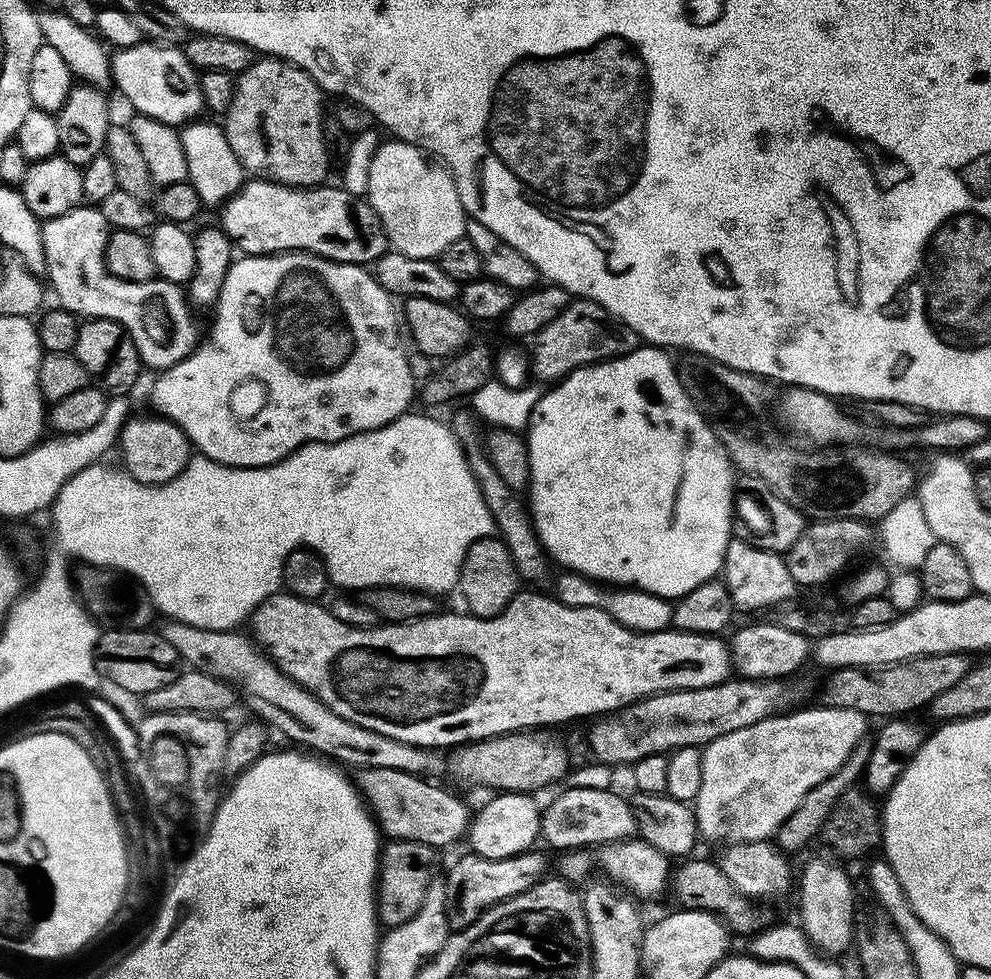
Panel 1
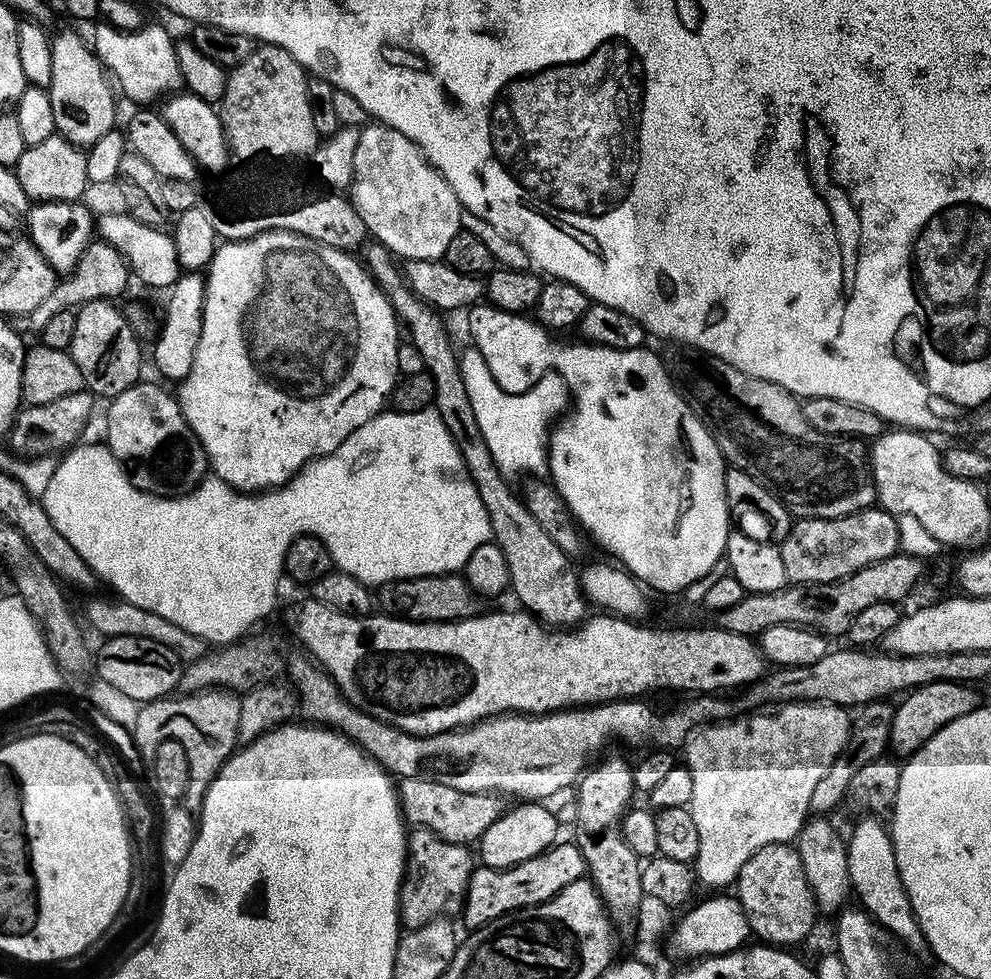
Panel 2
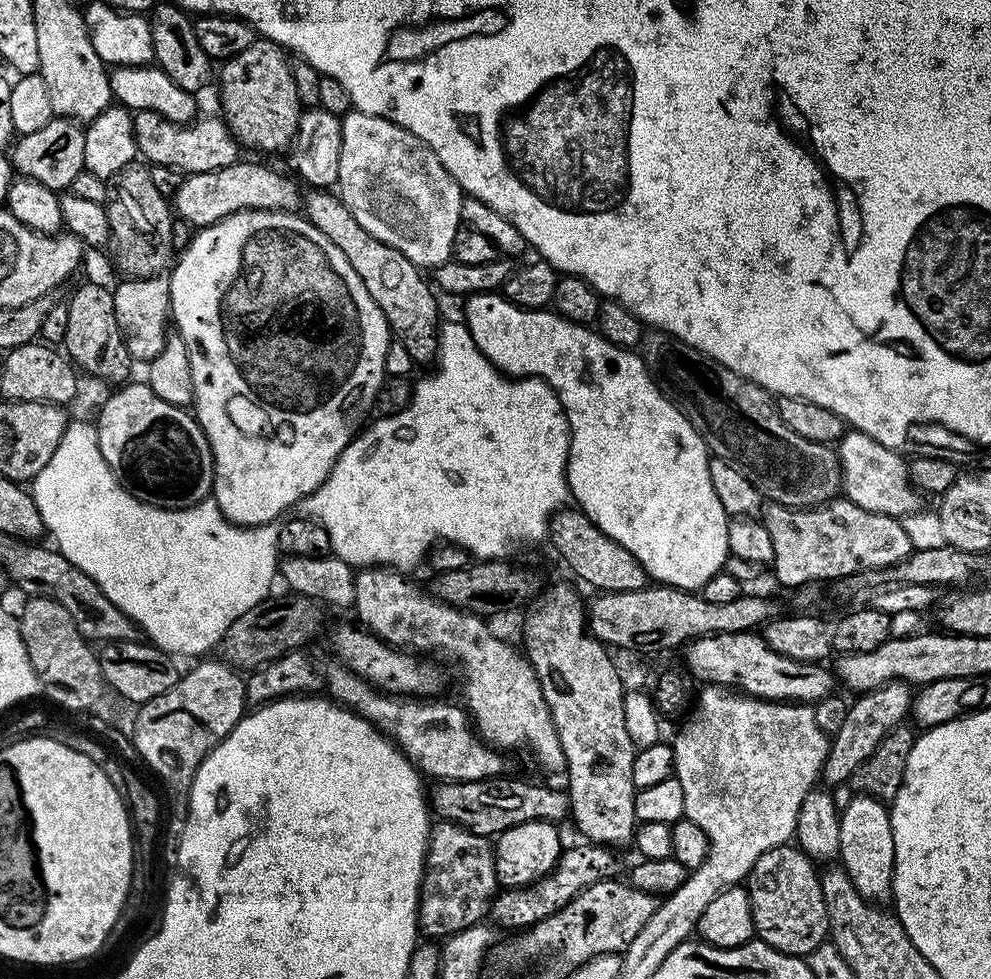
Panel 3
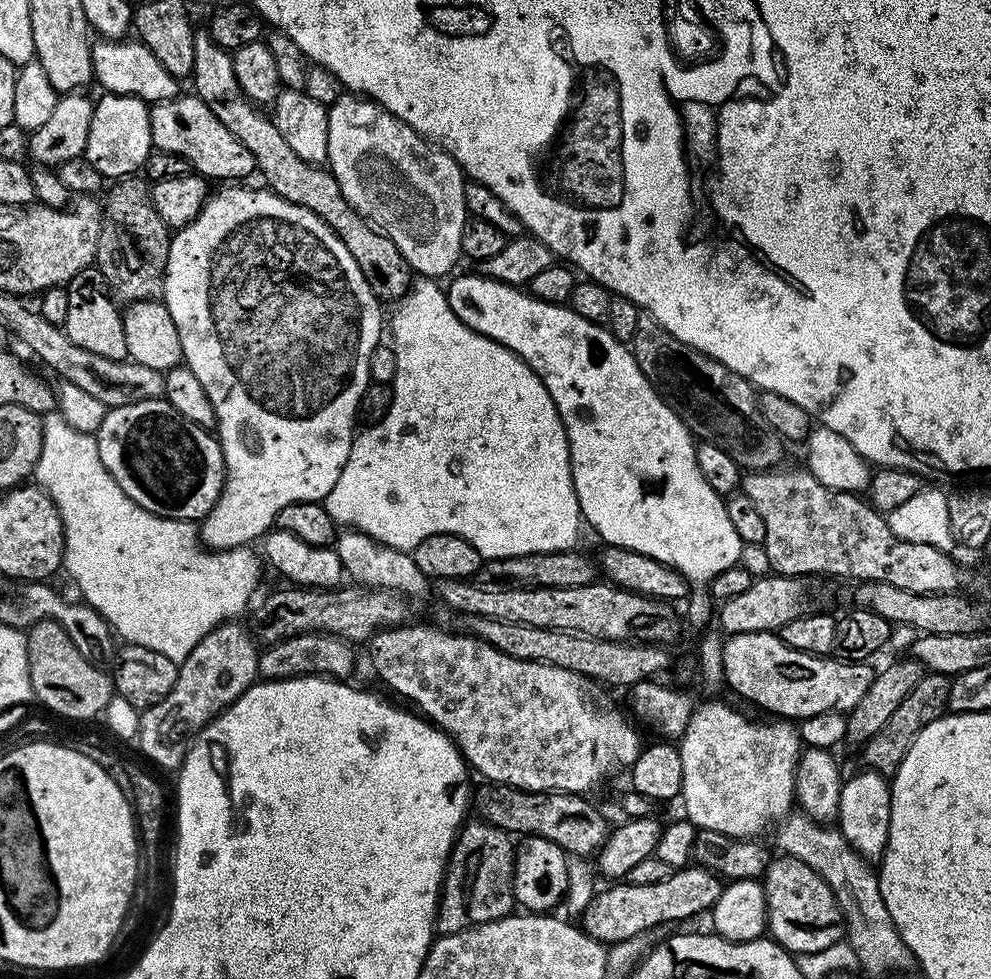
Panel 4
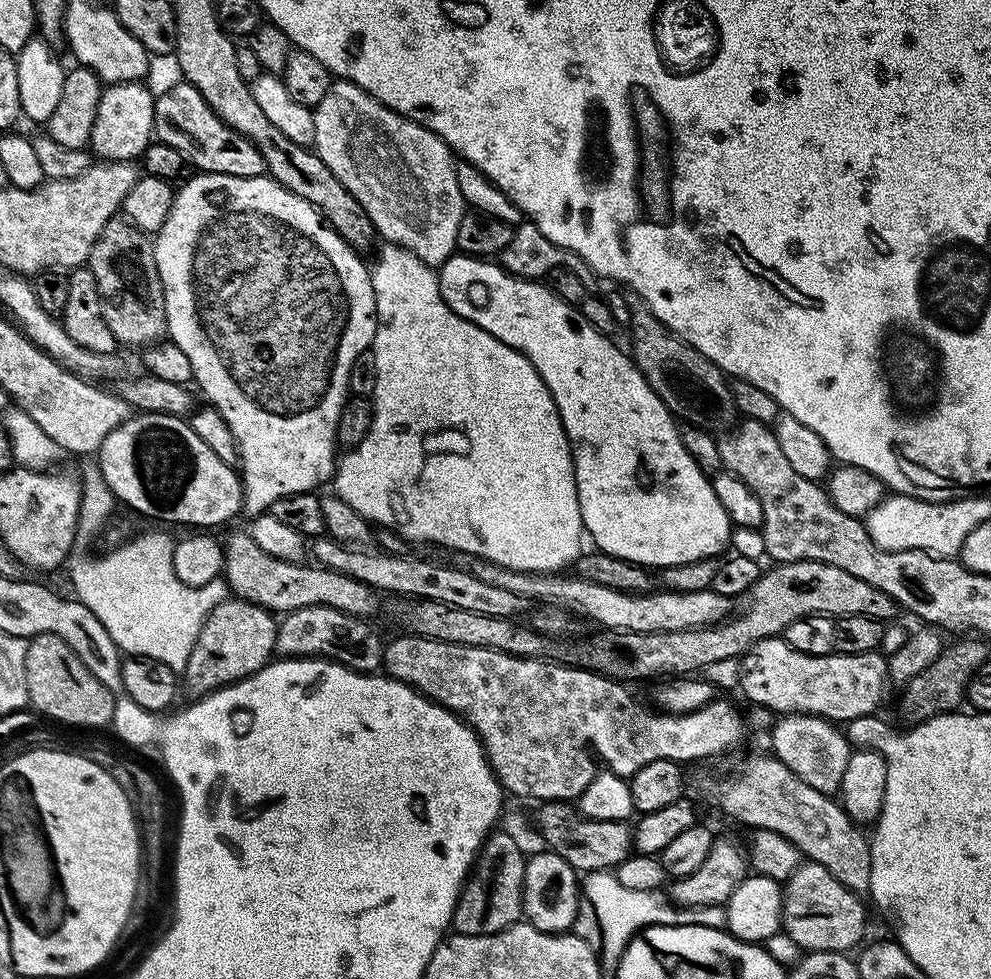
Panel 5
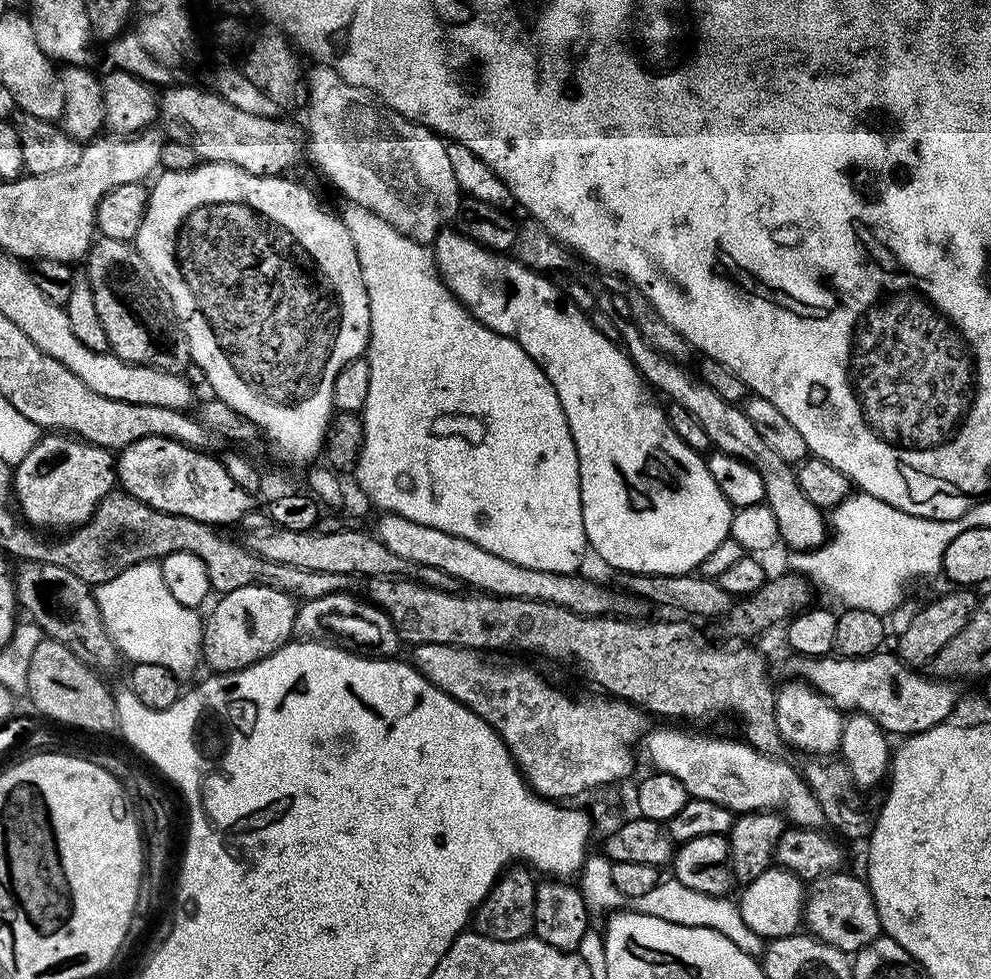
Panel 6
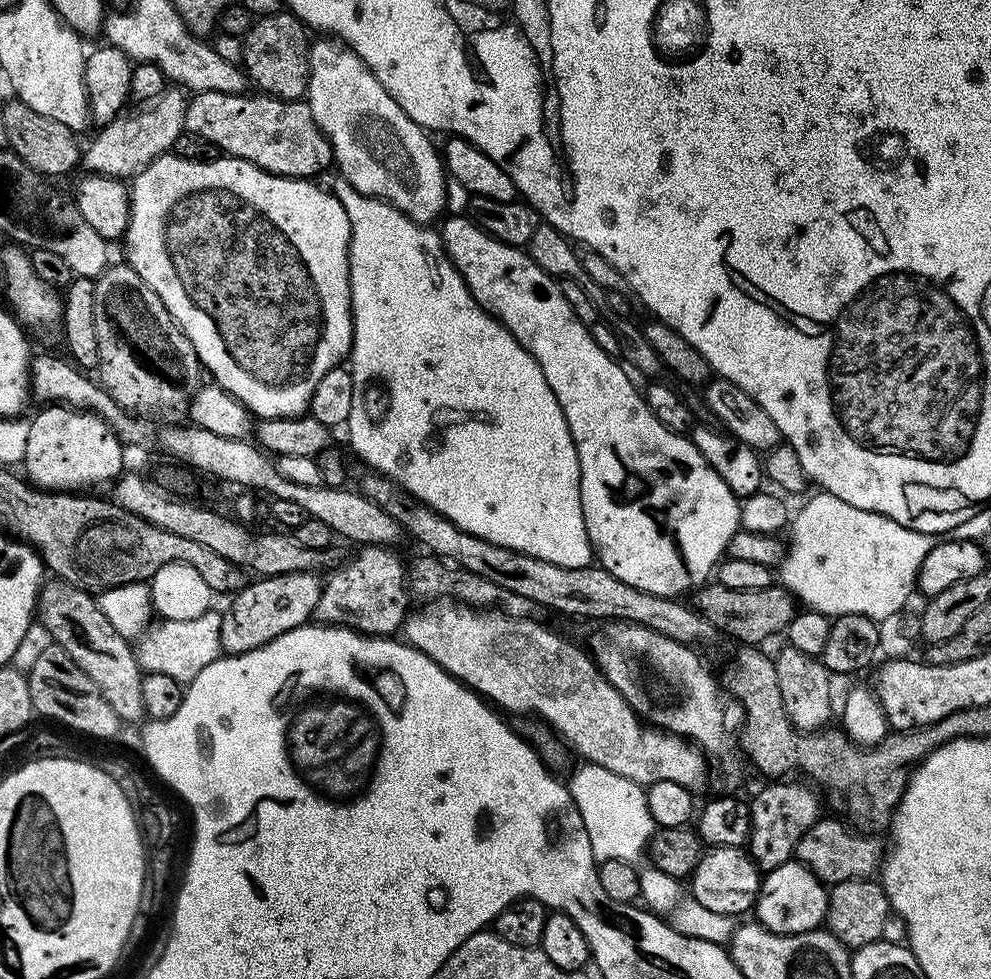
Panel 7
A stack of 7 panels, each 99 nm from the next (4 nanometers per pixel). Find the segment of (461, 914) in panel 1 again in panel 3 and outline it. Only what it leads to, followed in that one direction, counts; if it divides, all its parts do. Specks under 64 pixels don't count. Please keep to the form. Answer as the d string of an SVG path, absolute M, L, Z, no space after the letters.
M579 843L573 848L565 847L561 851L560 860L550 874L538 878L525 888L505 888L497 891L492 898L492 906L488 909L487 919L497 929L499 929L498 927L516 928L512 930L530 928L532 925L550 918L550 914L558 914L558 910L562 910L578 894L582 894L587 888L594 886L594 882L611 880L617 875L617 853L613 849L606 848L602 844Z

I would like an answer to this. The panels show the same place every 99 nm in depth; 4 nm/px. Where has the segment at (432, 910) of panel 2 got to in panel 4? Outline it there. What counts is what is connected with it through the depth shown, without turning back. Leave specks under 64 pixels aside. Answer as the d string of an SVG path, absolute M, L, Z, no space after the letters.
M472 818L460 829L456 844L448 855L440 903L436 905L435 931L449 936L474 924L485 924L513 915L517 907L512 889L512 871L516 861L516 844L509 833L487 820Z

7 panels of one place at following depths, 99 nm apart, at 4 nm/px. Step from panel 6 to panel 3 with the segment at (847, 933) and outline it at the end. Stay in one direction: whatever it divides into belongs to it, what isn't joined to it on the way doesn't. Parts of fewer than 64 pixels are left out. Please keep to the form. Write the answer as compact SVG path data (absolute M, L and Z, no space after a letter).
M787 843L762 854L749 871L746 891L752 903L752 926L755 935L774 950L783 952L785 956L806 958L818 945L829 939L828 911L822 898L820 872L817 865L799 847Z

